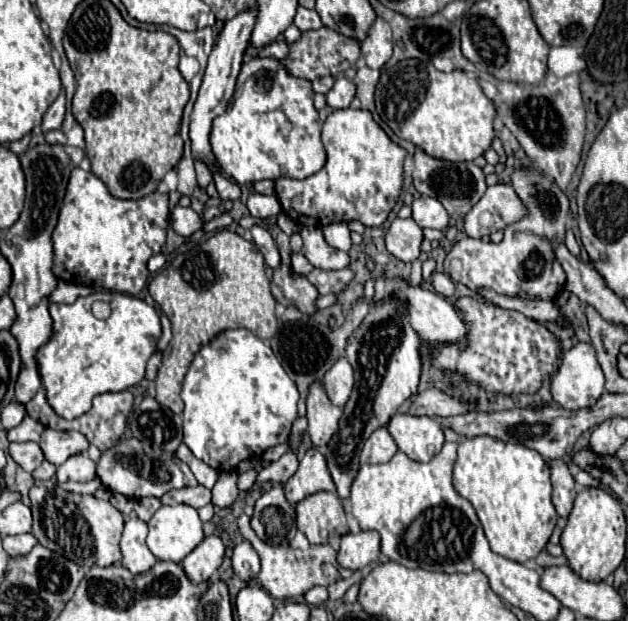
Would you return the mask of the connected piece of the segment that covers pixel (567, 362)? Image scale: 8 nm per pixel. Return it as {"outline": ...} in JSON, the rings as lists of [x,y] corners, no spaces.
{"outline":[[[577,343],[569,351],[565,351],[561,357],[559,369],[551,377],[553,401],[563,409],[573,409],[573,411],[591,407],[601,397],[603,387],[605,387],[605,377],[595,359],[595,349],[591,347],[591,343]]]}

